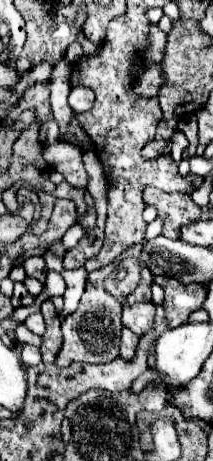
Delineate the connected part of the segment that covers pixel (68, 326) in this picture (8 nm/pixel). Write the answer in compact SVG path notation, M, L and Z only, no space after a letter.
M118 256L116 262L112 262L110 266L88 274L86 290L84 290L84 294L80 298L78 308L70 316L66 316L62 320L64 344L62 344L60 352L58 352L58 360L56 360L58 366L70 366L72 362L106 364L106 362L112 362L114 358L118 358L122 304L118 300L114 300L114 296L110 296L104 290L104 278L118 266L118 260L122 260L122 256Z

